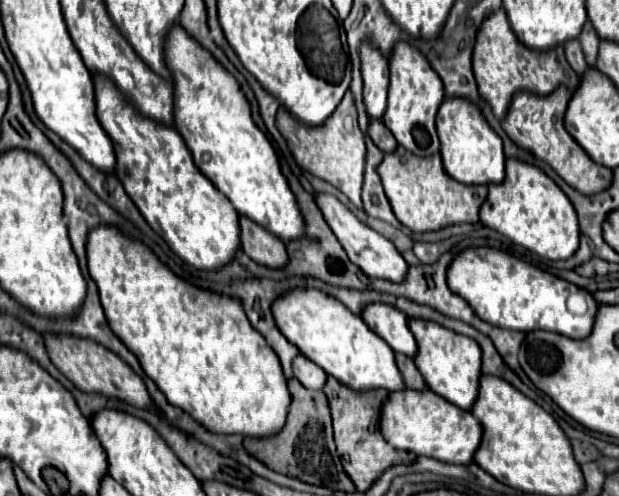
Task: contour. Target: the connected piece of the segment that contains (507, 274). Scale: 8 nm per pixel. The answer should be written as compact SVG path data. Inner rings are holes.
M468 247L460 251L446 271L448 287L462 295L470 307L474 307L476 315L490 325L516 329L516 331L554 331L566 335L570 339L584 339L590 335L598 303L586 291L568 283L552 273L546 273L502 249L494 247ZM570 293L582 293L586 297L588 309L584 315L574 315L568 311L566 301Z

